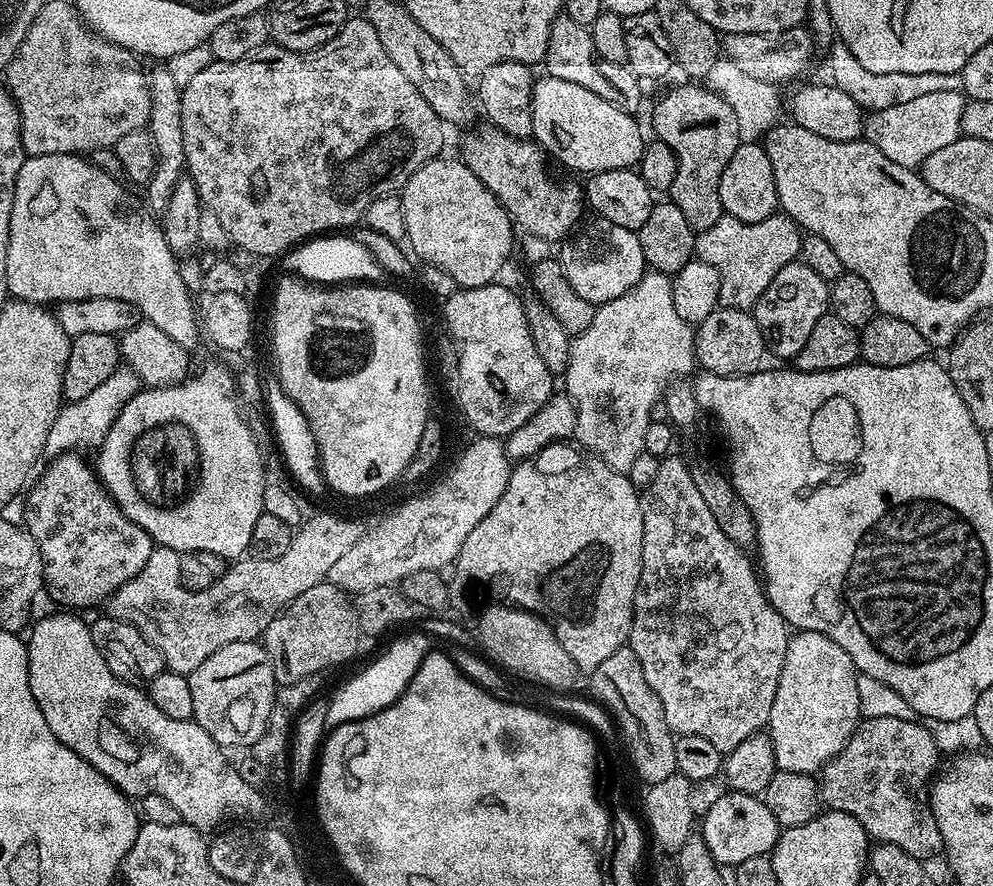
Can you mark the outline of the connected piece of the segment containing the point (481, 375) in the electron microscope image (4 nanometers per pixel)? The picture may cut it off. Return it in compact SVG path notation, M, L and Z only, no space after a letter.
M493 282L481 288L460 288L452 295L448 316L452 330L456 336L460 336L461 347L464 348L463 368L460 373L459 415L468 419L473 433L506 438L514 430L518 430L522 422L542 410L544 403L554 394L554 375L546 368L541 355L535 349L534 338L531 337L527 322L525 301L519 300L506 285L500 283Z

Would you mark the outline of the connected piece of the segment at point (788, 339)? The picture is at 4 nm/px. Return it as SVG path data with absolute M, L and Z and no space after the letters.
M793 262L778 270L774 282L766 286L762 298L758 298L754 315L762 330L764 347L769 353L777 356L777 361L791 361L810 342L810 334L814 326L818 326L818 318L822 318L830 308L829 281L818 278L810 266L803 262Z

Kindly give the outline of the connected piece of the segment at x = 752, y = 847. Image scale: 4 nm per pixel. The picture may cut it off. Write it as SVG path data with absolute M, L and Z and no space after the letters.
M731 790L725 791L724 796L718 798L718 802L705 812L698 828L699 835L706 842L706 850L710 850L719 865L737 865L750 858L768 856L776 847L781 831L779 821L760 796Z

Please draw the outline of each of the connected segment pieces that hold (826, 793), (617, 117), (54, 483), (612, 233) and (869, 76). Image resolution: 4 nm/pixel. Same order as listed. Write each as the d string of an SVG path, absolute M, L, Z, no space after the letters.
M900 718L861 719L844 749L833 760L827 760L819 773L821 801L831 811L845 812L858 818L873 841L902 846L906 854L932 862L936 855L944 852L944 839L938 830L938 822L932 813L925 789L941 767L940 757L942 751L934 742L931 727L923 723L916 720L902 721Z
M550 75L543 79L537 79L532 86L532 136L553 161L561 160L566 167L583 174L639 165L646 136L640 133L633 113L598 98L598 94L590 94L582 86L574 86L574 82L562 82L562 78Z
M78 454L57 455L52 465L44 472L44 477L33 483L27 489L27 504L24 510L24 521L26 530L38 542L38 550L42 554L42 562L44 563L44 588L54 599L57 605L63 606L68 610L80 610L76 608L92 608L95 604L103 605L109 596L113 596L120 587L126 582L130 582L130 578L134 578L138 574L138 570L142 570L142 566L146 566L146 558L150 558L150 554L154 550L154 541L148 537L146 530L142 530L142 526L138 526L132 519L120 509L112 500L111 494L100 483L100 477L96 475L91 463L84 464L84 460Z
M592 218L586 224L559 245L558 259L566 274L566 282L570 282L570 286L574 286L575 292L581 298L586 298L586 302L599 306L608 304L631 290L644 276L646 263L636 230L614 226L614 222L599 218Z
M842 42L833 43L830 54L832 57L829 58L828 64L832 67L831 83L838 90L842 90L842 94L850 94L850 98L854 98L854 102L858 102L858 106L869 113L887 110L892 106L905 105L914 98L925 97L926 94L937 93L940 90L964 92L964 77L958 72L954 74L874 74L874 70L866 70L866 66L862 66L862 62L858 62L858 58L854 58L854 54L850 54L850 50Z

